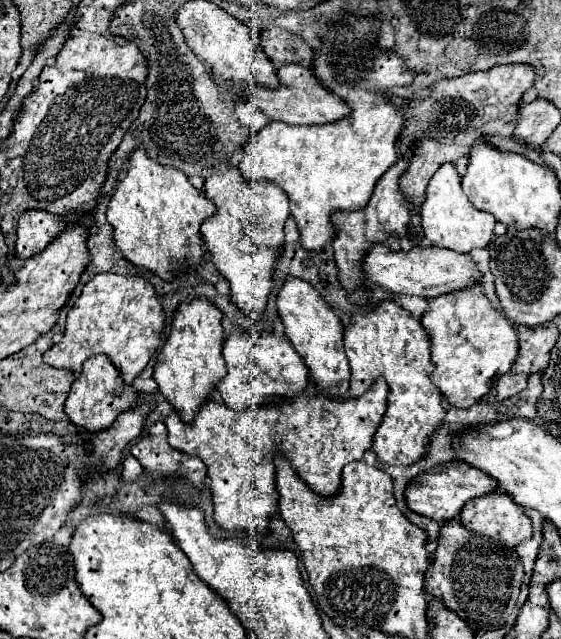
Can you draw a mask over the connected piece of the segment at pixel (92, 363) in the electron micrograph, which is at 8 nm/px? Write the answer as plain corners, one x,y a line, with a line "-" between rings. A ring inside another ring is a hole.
91,356
83,364
79,378
73,382
73,388
65,402
65,414
77,428
95,434
109,428
115,418
133,404
137,404
137,390
133,386
125,386
111,360
107,356

